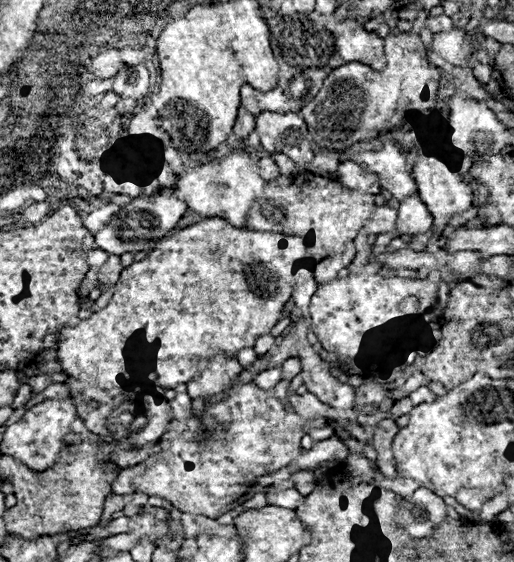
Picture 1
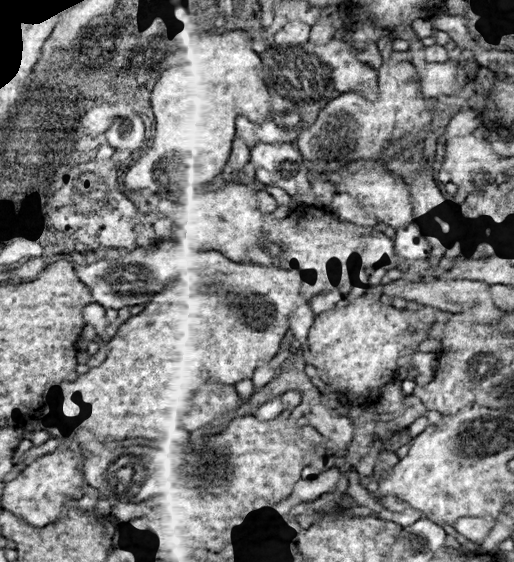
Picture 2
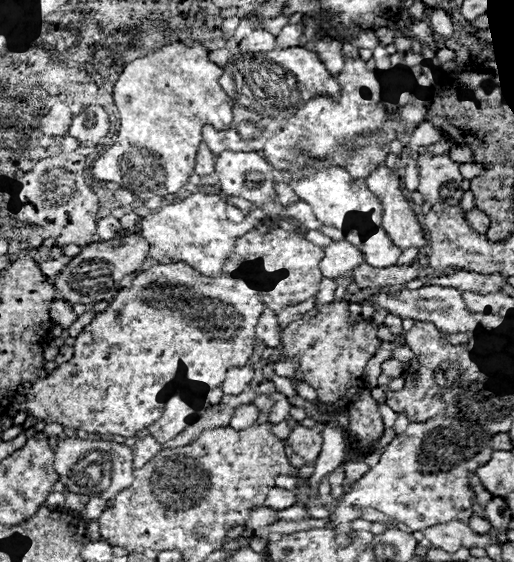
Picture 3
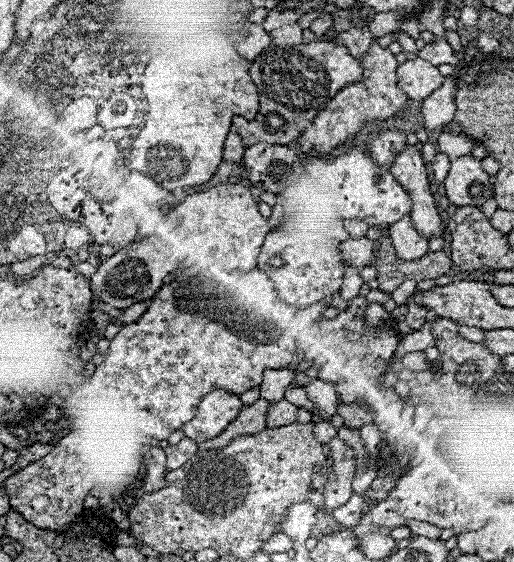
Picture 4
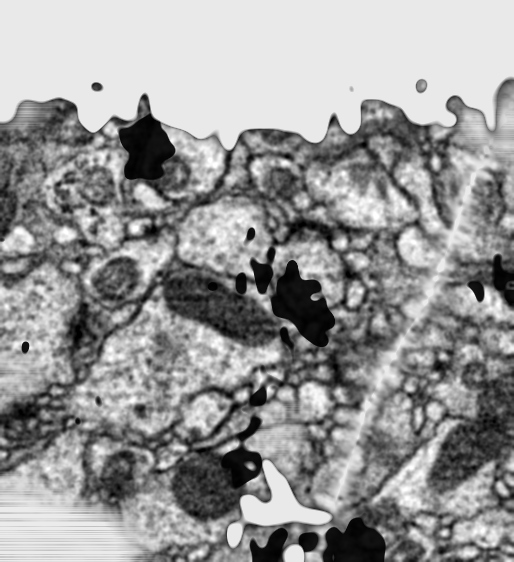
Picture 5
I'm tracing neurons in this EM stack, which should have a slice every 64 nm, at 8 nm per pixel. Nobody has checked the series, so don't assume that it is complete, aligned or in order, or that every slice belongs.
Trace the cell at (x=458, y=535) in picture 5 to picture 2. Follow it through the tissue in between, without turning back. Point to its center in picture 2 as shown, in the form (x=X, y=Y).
(x=477, y=530)

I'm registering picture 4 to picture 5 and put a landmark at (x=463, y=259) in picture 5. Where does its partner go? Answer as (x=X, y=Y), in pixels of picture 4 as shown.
(x=456, y=260)

